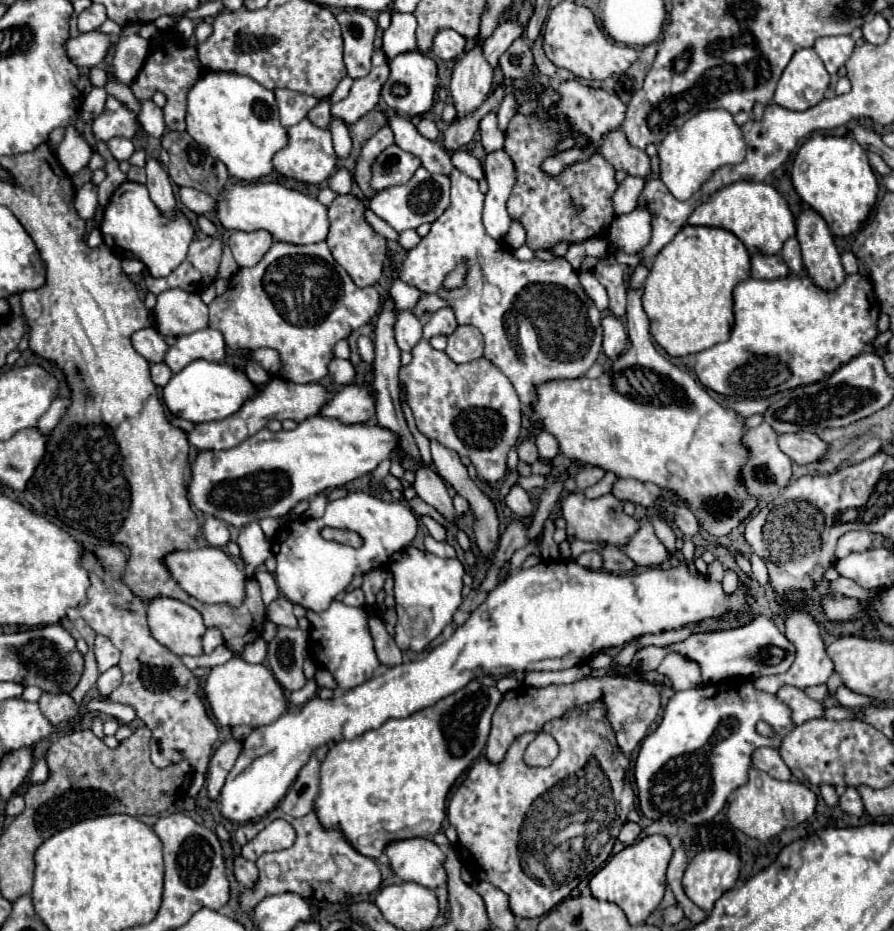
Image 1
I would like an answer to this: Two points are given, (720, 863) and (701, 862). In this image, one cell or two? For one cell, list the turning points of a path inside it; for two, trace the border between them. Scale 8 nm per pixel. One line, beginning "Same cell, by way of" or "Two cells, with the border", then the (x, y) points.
Same cell, by way of (721, 855)

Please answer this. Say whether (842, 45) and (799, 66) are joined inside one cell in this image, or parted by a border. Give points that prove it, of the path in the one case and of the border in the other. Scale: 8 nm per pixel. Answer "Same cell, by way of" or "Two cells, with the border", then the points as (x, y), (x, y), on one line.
Two cells, with the border (813, 47), (821, 57), (827, 72), (832, 77)

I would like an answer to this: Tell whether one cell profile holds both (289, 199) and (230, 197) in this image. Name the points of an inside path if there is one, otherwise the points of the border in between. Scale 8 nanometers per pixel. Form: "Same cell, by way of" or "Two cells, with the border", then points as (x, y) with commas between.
Same cell, by way of (260, 203)

